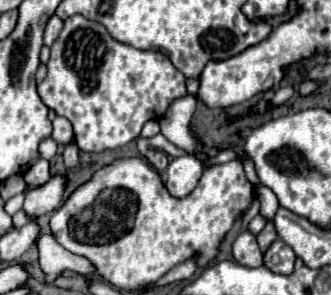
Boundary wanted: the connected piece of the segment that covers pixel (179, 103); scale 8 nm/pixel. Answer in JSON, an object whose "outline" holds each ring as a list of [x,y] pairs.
{"outline":[[[192,95],[176,99],[170,105],[170,109],[166,111],[166,115],[160,119],[160,127],[162,127],[162,135],[170,143],[174,143],[178,149],[184,149],[186,153],[196,155],[198,147],[196,147],[196,141],[188,129],[194,109],[196,109],[196,99]]]}

